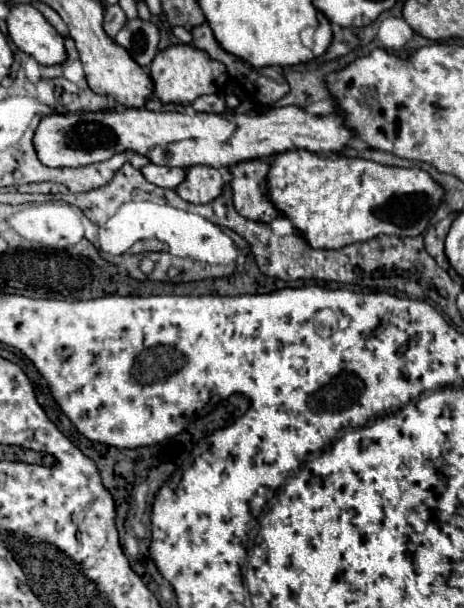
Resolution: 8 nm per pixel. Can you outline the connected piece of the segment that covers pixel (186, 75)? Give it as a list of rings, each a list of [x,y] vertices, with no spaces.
[[[170,45],[164,51],[160,51],[152,65],[150,65],[150,77],[154,81],[154,97],[162,103],[182,103],[190,105],[194,99],[206,93],[218,93],[222,83],[226,87],[228,83],[228,71],[224,63],[214,61],[206,55],[202,49],[194,49],[190,45]]]

